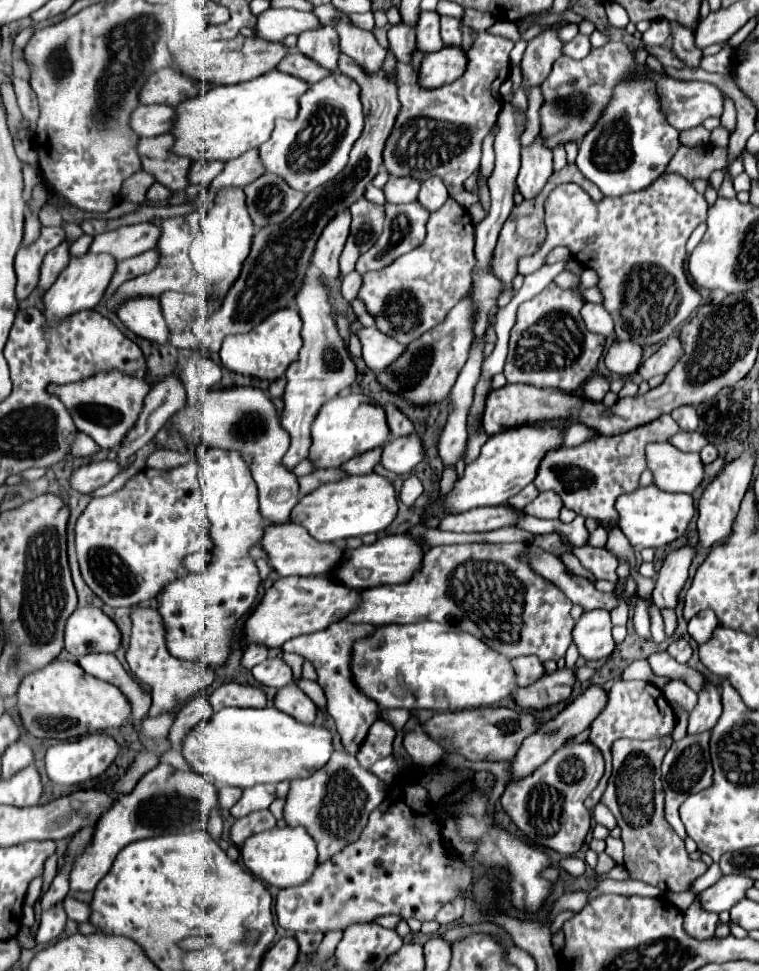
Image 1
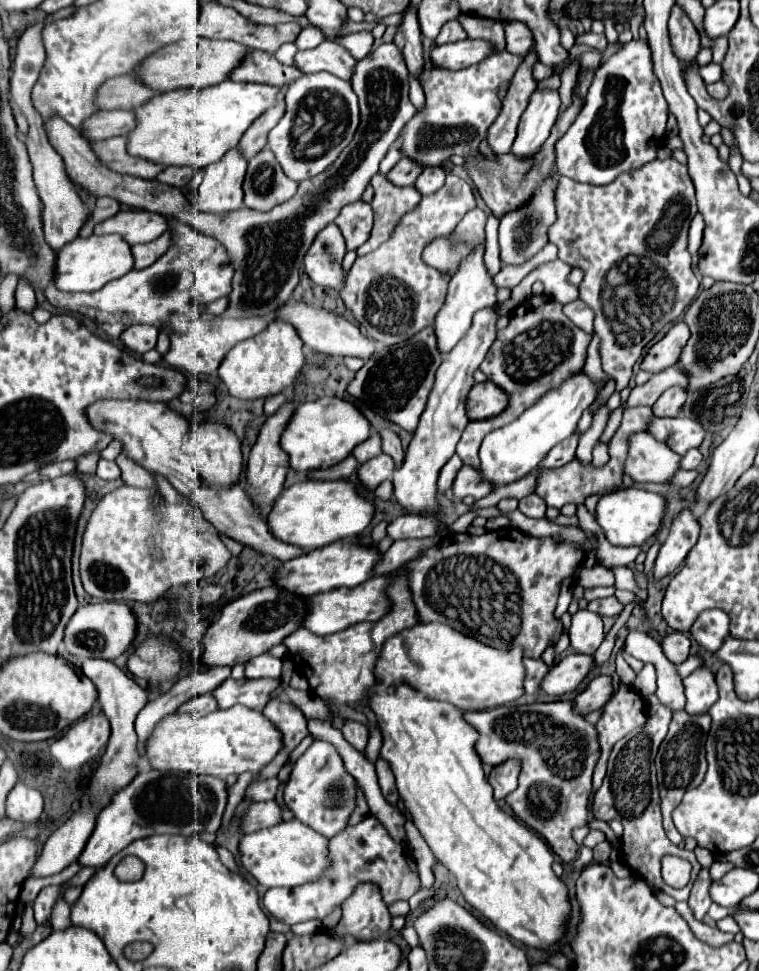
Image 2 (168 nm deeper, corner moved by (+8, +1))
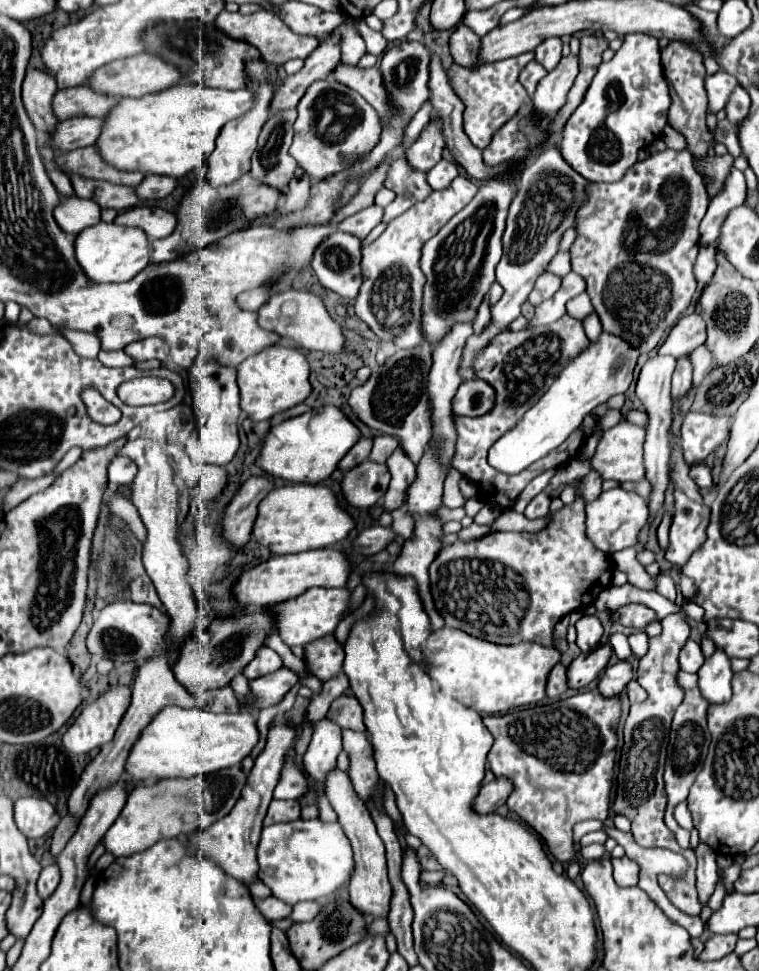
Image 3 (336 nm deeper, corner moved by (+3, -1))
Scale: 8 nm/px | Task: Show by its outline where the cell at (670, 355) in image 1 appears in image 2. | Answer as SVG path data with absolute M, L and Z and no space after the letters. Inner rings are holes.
M684 322L674 324L668 330L668 334L648 350L640 368L646 370L646 372L656 374L656 372L662 372L664 368L676 364L676 360L680 358L680 352L684 348L684 344L688 342L688 338L690 338L688 326Z

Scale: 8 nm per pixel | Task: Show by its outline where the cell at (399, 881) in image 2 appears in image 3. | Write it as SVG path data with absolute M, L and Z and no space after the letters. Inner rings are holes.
M275 896L265 898L265 900L257 900L255 906L257 906L257 910L261 912L261 916L265 916L269 922L273 922L273 920L283 920L283 918L287 918L287 916L291 914L291 906L285 904L285 902L281 902L281 900L275 898Z

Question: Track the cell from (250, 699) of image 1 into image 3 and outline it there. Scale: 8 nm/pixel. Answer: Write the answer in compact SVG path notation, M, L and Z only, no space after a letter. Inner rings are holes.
M283 666L281 670L273 672L273 674L251 680L249 698L253 700L255 706L259 706L259 710L267 708L267 706L273 706L273 704L281 702L281 698L291 690L291 686L297 680L299 680L297 672Z

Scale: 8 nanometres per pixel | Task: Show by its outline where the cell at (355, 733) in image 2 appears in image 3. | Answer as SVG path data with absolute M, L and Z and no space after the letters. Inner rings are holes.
M339 696L333 700L329 714L329 720L333 720L335 724L339 724L341 728L349 728L349 730L357 730L357 732L365 732L365 724L363 724L363 710L357 702L355 696Z

